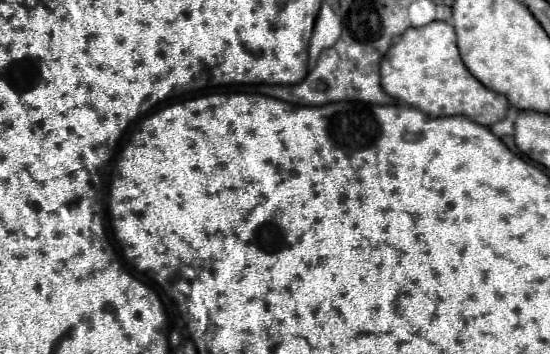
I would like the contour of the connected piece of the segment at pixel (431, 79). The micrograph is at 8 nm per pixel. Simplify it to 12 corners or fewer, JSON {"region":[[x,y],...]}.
{"region":[[450,22],[408,28],[382,90],[428,116],[506,118],[466,68]]}

